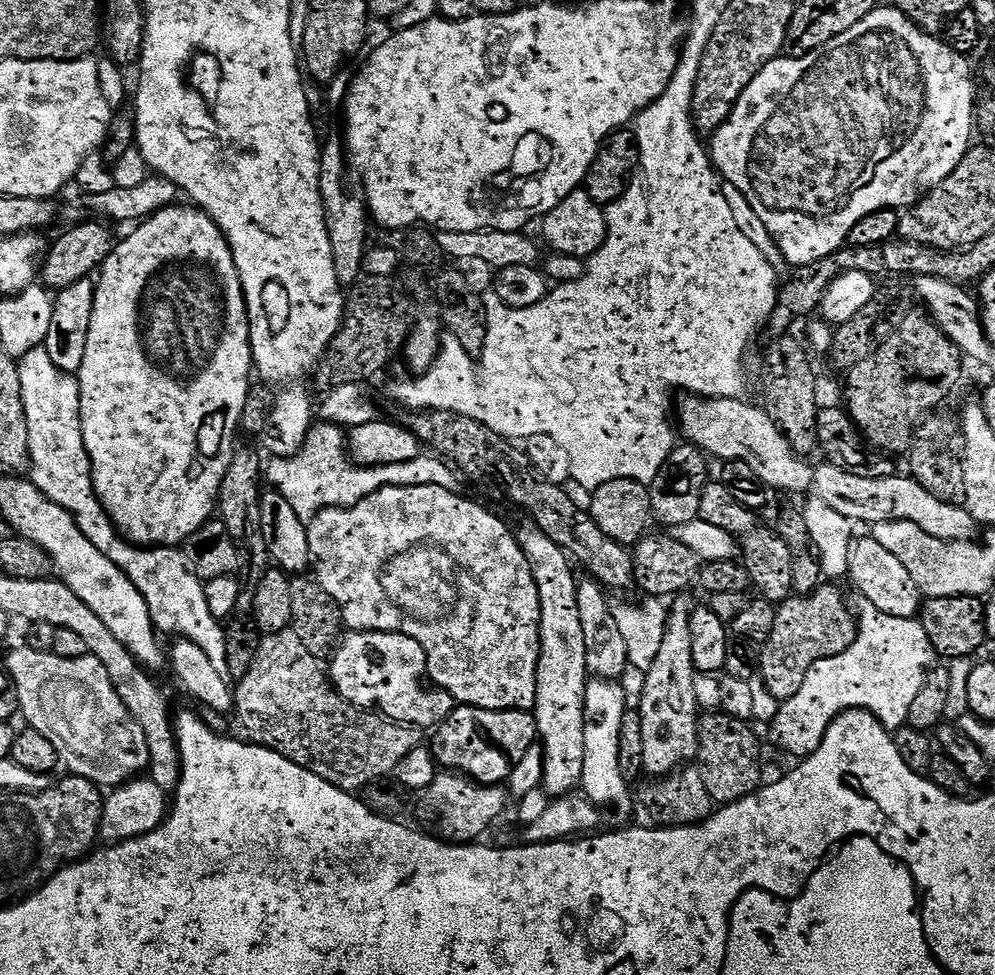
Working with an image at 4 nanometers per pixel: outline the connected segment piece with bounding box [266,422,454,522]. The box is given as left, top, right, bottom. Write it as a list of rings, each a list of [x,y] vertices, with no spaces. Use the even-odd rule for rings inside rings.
[[[316,422],[313,423],[312,430],[311,430],[311,436],[309,439],[305,440],[303,444],[299,445],[299,448],[297,451],[285,455],[283,458],[272,458],[276,460],[272,460],[269,462],[267,461],[266,464],[266,480],[268,483],[268,480],[273,489],[275,491],[280,492],[282,494],[282,498],[286,498],[286,502],[290,502],[290,506],[294,506],[294,510],[297,512],[298,515],[300,515],[301,520],[305,522],[311,522],[318,513],[322,511],[324,508],[353,508],[358,502],[362,502],[366,499],[370,494],[374,494],[378,490],[382,490],[383,488],[393,488],[394,486],[422,486],[423,484],[437,484],[438,486],[442,486],[443,488],[452,488],[454,482],[452,482],[452,476],[454,477],[454,472],[451,467],[445,461],[439,459],[439,458],[433,458],[431,455],[428,454],[422,454],[419,456],[416,460],[411,460],[410,462],[402,462],[401,464],[387,464],[386,466],[378,466],[377,468],[365,468],[363,466],[357,466],[347,447],[345,444],[345,436],[346,432],[341,425],[338,424],[329,424],[327,422]]]

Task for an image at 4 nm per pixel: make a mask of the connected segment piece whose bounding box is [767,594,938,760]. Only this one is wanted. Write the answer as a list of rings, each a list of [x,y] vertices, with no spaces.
[[[861,594],[855,595],[850,604],[855,611],[858,611],[854,642],[842,654],[816,662],[807,672],[798,692],[781,703],[777,716],[767,727],[769,742],[794,756],[796,760],[804,759],[814,750],[818,750],[829,726],[842,713],[852,709],[858,708],[874,714],[884,728],[891,732],[903,727],[908,721],[910,705],[922,690],[928,671],[931,671],[937,663],[936,651],[919,619],[904,619],[883,613]]]

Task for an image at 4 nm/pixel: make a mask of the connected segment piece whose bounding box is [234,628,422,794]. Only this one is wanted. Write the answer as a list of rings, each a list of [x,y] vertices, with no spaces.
[[[292,629],[282,633],[265,635],[260,641],[256,661],[247,676],[239,681],[234,692],[234,708],[240,711],[240,720],[248,727],[251,743],[274,750],[318,774],[326,782],[343,792],[359,793],[370,782],[391,777],[398,762],[410,754],[410,750],[421,747],[421,729],[410,724],[397,724],[375,711],[355,708],[343,700],[332,686],[323,663],[316,658]]]

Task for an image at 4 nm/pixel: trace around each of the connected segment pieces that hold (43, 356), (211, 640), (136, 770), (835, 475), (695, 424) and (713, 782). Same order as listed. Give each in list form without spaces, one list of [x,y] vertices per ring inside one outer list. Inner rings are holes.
[[[41,346],[19,357],[22,400],[30,442],[30,479],[51,500],[65,506],[93,491],[92,467],[86,454],[80,421],[80,381],[71,372],[58,370],[47,347]]]
[[[140,546],[137,550],[134,586],[138,586],[142,598],[146,598],[146,606],[150,610],[157,633],[194,642],[205,651],[210,662],[214,662],[214,670],[227,674],[230,670],[227,662],[229,633],[224,632],[225,625],[222,621],[210,614],[204,585],[205,581],[199,580],[186,567],[183,555],[178,554],[175,547]]]
[[[27,646],[16,648],[8,656],[7,675],[10,677],[20,699],[20,712],[25,716],[27,727],[38,730],[54,742],[61,761],[68,764],[68,772],[91,780],[97,786],[115,790],[120,785],[135,780],[149,767],[146,734],[142,726],[131,716],[123,704],[115,684],[107,673],[106,666],[91,654],[74,658],[64,658],[54,651],[39,652]]]
[[[824,466],[820,472],[818,496],[860,526],[875,526],[882,522],[914,522],[914,526],[926,530],[926,534],[939,540],[976,540],[978,536],[978,525],[967,507],[941,502],[908,474],[858,478],[858,474],[850,474],[845,468]]]
[[[691,394],[683,397],[685,400],[675,405],[674,416],[678,421],[679,431],[685,441],[703,450],[709,457],[717,456],[720,462],[733,460],[746,462],[754,474],[762,478],[769,489],[780,492],[811,493],[812,483],[816,480],[816,472],[808,465],[805,457],[792,451],[790,442],[782,434],[780,427],[769,417],[763,407],[746,404],[745,399],[722,400],[705,398]]]
[[[721,710],[701,719],[700,749],[696,752],[696,760],[702,782],[706,782],[706,790],[710,790],[710,798],[717,805],[738,802],[761,787],[760,740],[752,726],[749,721],[730,717]]]

